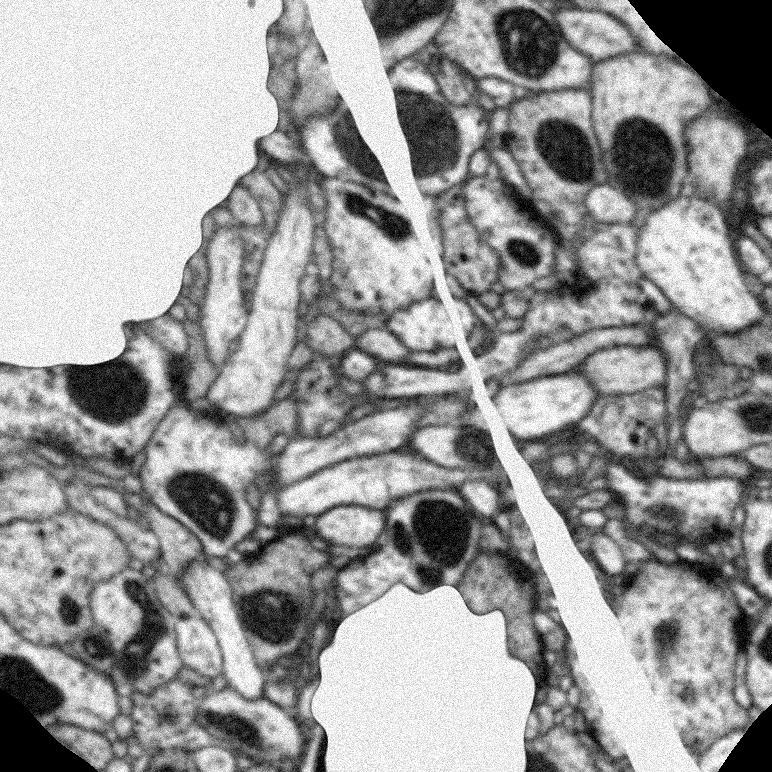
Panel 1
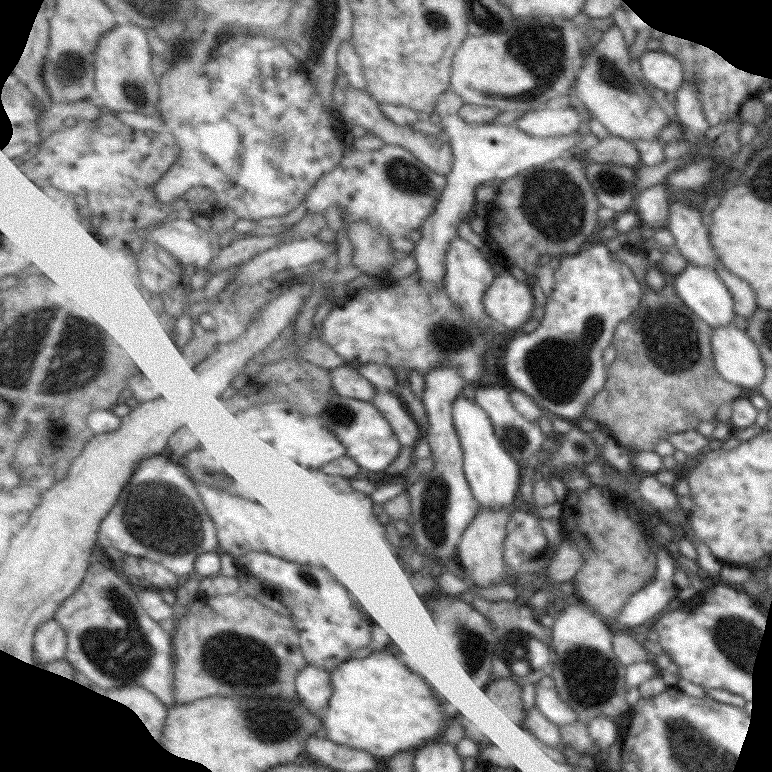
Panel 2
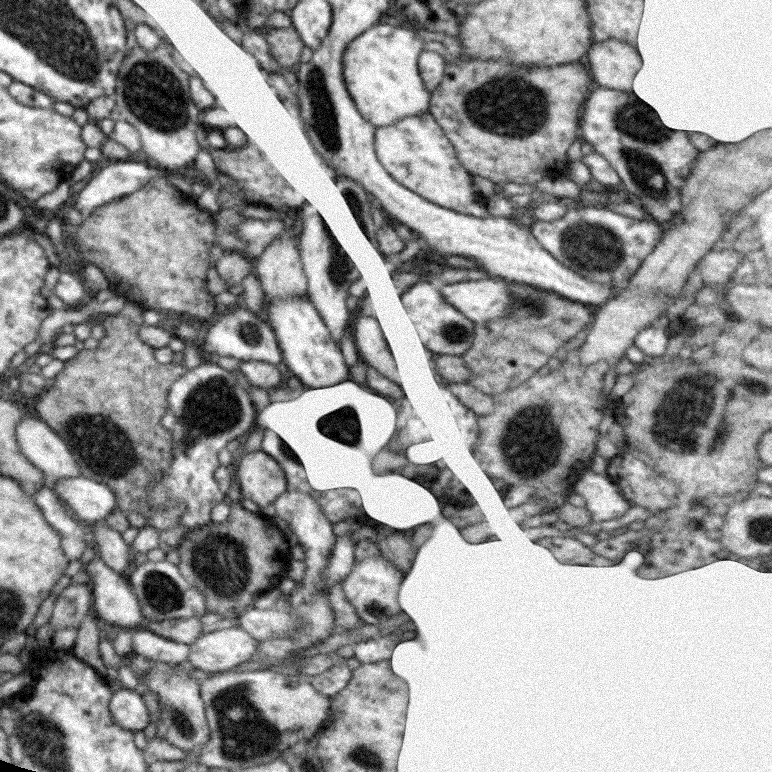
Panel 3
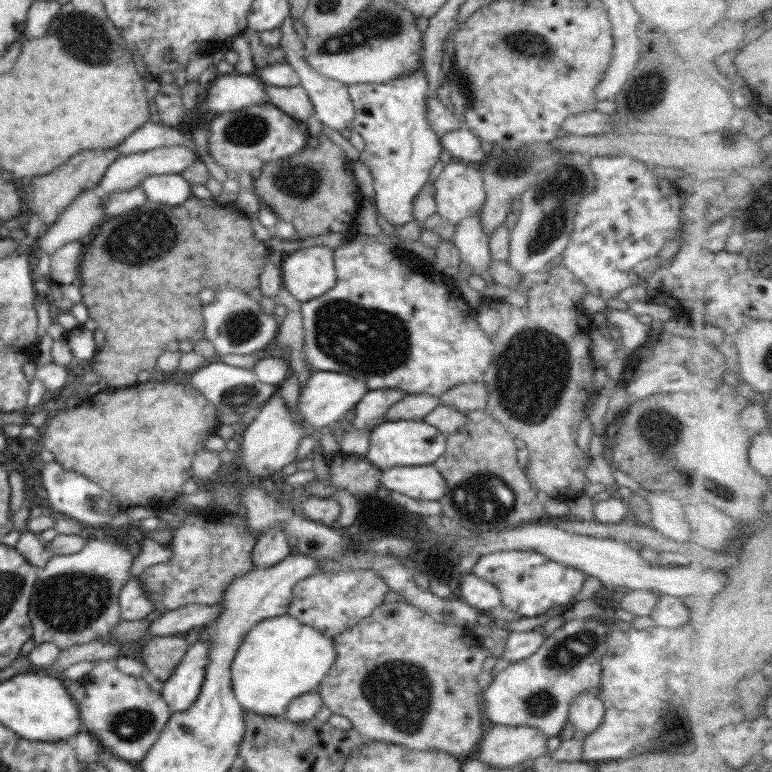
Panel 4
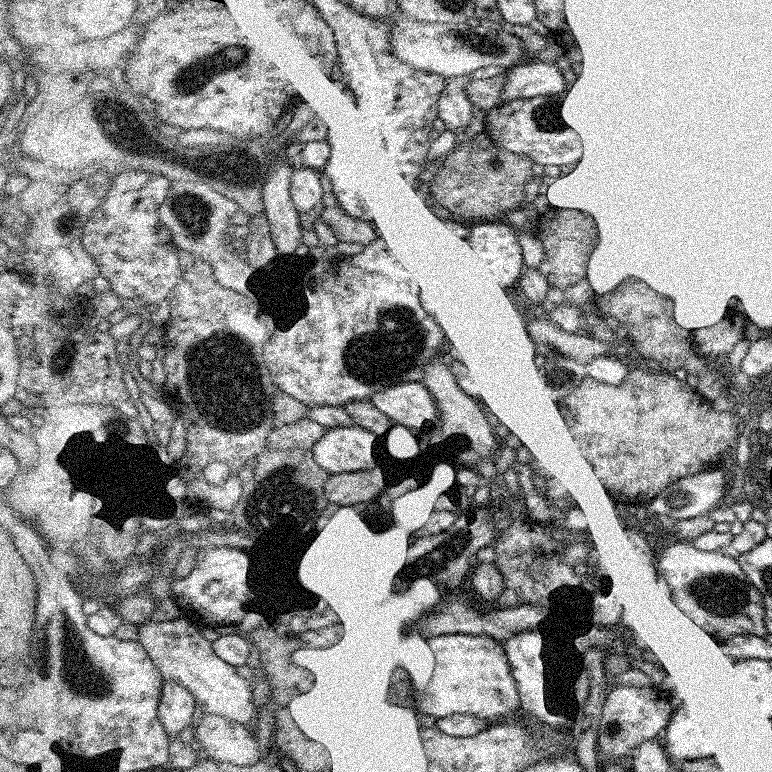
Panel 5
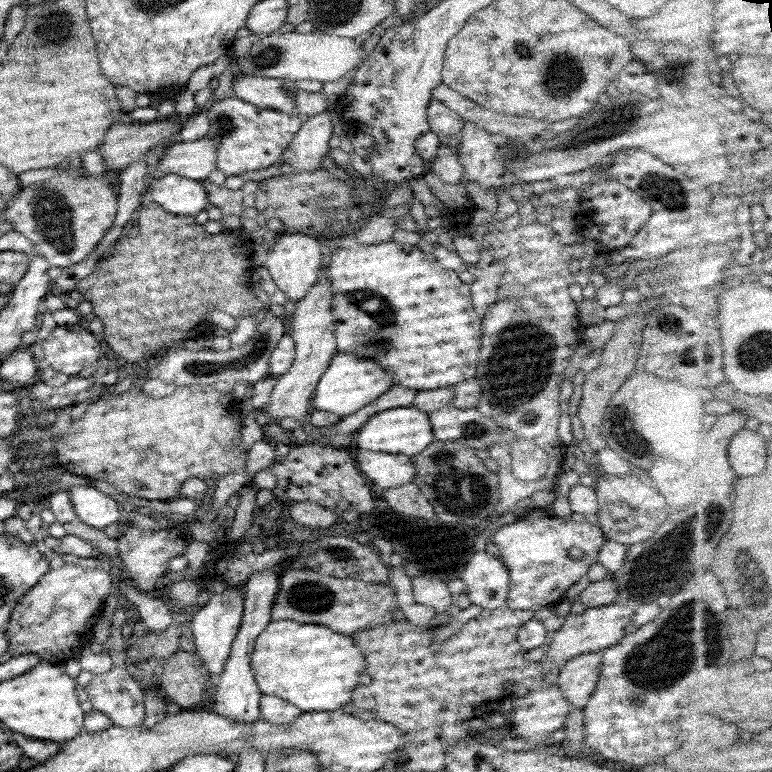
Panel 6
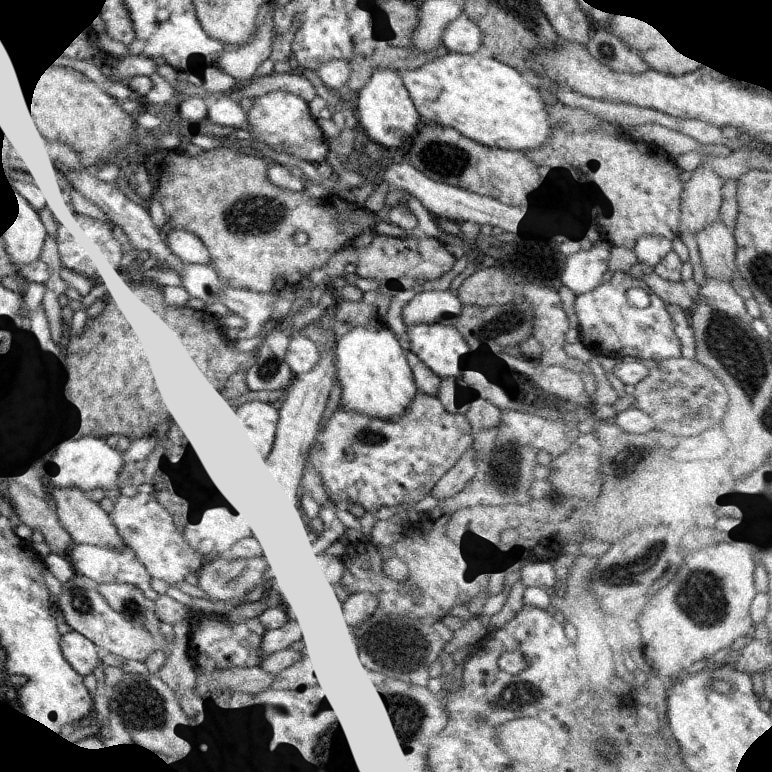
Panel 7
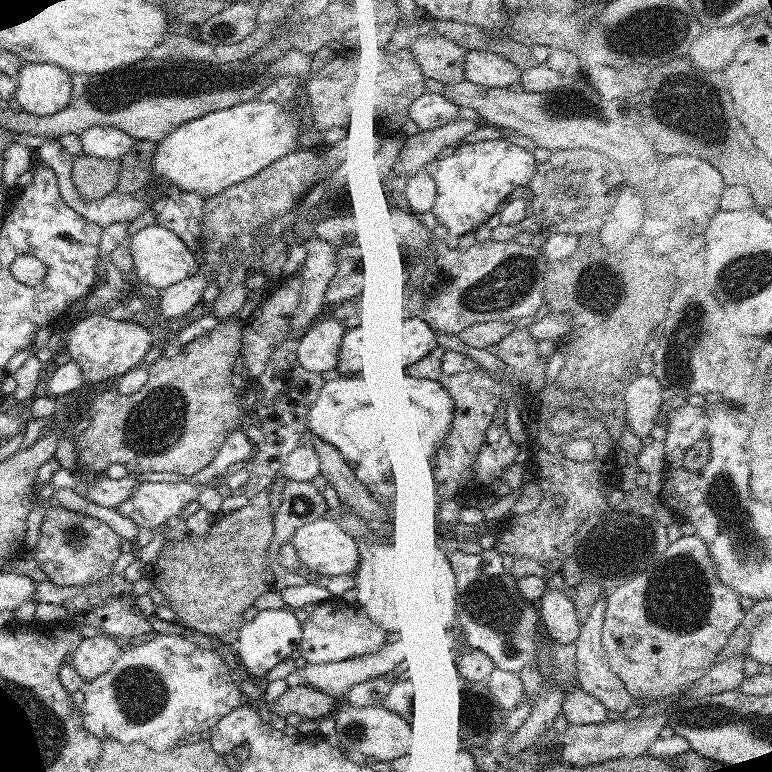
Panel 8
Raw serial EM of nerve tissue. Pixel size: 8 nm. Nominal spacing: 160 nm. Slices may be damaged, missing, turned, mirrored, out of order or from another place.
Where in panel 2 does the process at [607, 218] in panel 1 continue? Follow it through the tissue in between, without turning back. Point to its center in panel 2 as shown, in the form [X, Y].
[314, 685]

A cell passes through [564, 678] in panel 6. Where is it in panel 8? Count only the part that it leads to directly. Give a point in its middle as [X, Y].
[487, 69]

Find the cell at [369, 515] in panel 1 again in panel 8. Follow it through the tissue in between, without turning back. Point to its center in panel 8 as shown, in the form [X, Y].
[323, 546]

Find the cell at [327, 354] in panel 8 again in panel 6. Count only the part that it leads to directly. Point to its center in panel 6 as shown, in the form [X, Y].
[383, 471]

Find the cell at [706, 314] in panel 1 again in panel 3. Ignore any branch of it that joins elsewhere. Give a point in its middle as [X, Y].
[380, 71]

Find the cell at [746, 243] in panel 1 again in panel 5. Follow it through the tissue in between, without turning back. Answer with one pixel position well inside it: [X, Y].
[534, 657]

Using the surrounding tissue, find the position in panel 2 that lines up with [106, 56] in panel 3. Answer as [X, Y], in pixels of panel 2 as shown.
[644, 728]

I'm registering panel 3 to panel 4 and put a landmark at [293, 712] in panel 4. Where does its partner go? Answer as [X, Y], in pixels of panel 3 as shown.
[420, 41]

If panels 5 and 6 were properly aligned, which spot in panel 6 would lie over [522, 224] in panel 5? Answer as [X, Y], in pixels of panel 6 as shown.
[275, 242]

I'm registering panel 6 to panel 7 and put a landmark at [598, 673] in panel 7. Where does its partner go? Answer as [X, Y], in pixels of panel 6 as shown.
[709, 237]

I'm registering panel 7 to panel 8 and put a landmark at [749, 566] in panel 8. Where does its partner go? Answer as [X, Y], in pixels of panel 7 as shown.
[452, 764]

